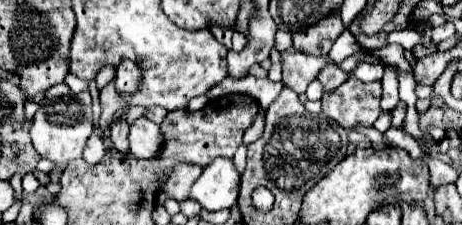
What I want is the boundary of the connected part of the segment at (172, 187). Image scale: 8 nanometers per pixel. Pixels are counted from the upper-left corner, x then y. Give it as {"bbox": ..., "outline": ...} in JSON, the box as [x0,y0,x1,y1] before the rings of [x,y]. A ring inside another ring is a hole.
{"bbox":[163,165,201,201],"outline":[[[177,165],[177,169],[169,175],[169,179],[163,185],[163,191],[167,197],[173,197],[175,201],[185,201],[189,197],[191,185],[201,175],[201,167],[193,165]]]}

